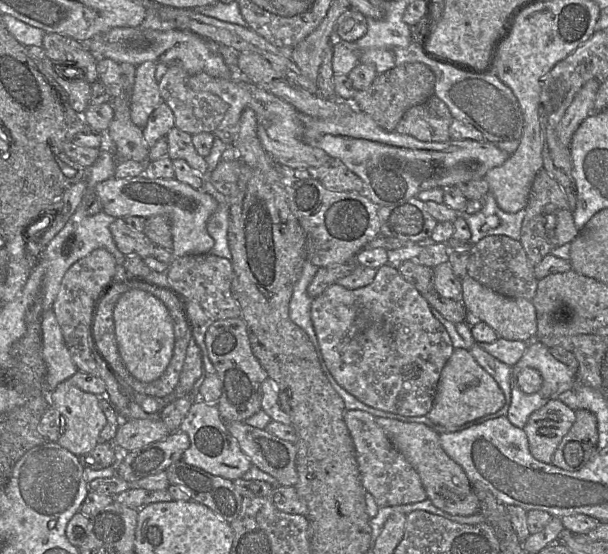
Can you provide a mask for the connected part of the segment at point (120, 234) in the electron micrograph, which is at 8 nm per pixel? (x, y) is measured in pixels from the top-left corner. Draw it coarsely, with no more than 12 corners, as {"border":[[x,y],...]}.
{"border":[[122,218],[109,229],[124,255],[153,256],[154,243]]}

